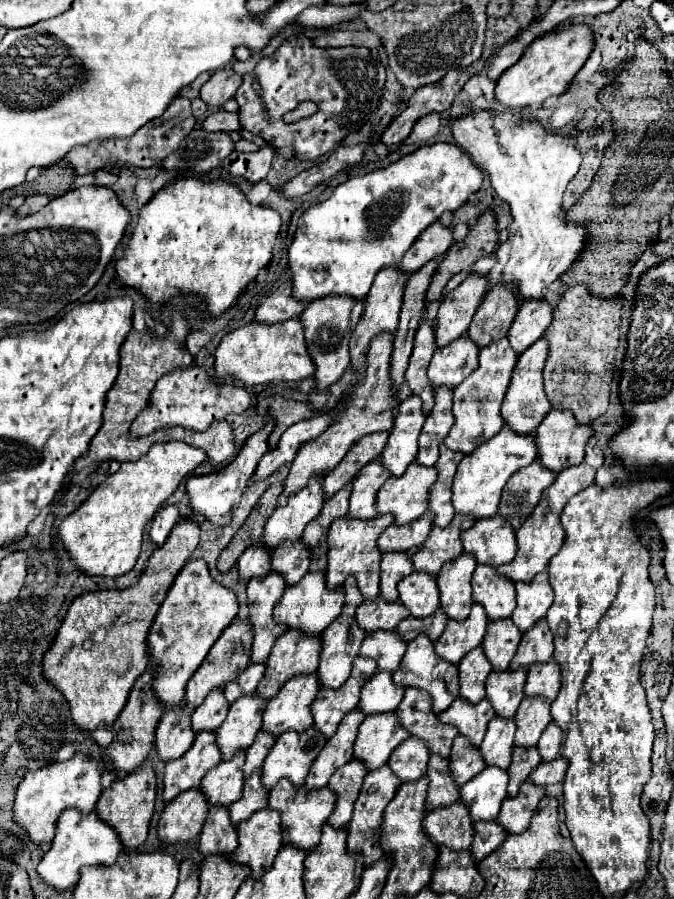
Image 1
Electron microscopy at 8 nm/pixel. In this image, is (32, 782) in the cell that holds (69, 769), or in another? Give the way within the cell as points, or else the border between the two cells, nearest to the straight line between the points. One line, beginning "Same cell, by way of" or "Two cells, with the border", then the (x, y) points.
Same cell, by way of (47, 780), (38, 780)

